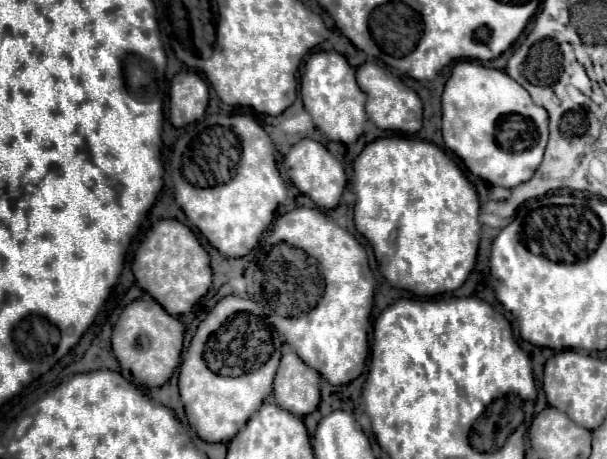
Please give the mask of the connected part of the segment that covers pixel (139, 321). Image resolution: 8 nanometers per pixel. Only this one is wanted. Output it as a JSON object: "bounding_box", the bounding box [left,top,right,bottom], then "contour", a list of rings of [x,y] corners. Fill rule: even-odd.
{"bounding_box":[112,295,184,387],"contour":[[[144,295],[122,309],[120,319],[116,321],[112,331],[112,351],[120,367],[132,373],[136,385],[160,387],[172,377],[174,369],[180,365],[182,339],[184,325],[176,317],[168,315],[152,297]],[[140,303],[148,303],[148,307],[144,309]]]}

